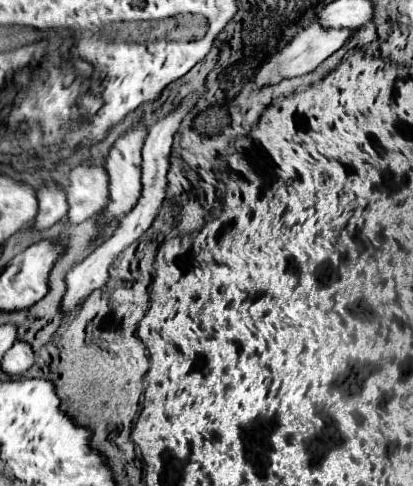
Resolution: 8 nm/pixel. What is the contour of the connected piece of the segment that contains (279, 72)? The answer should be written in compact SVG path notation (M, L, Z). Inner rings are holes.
M317 20L311 22L307 28L303 28L291 42L289 46L283 48L281 54L273 56L257 74L257 86L263 84L275 84L283 78L293 78L293 76L301 76L307 74L311 70L315 70L325 58L329 58L329 54L333 54L335 50L339 50L349 38L353 36L351 28L325 28L323 24L319 24Z

